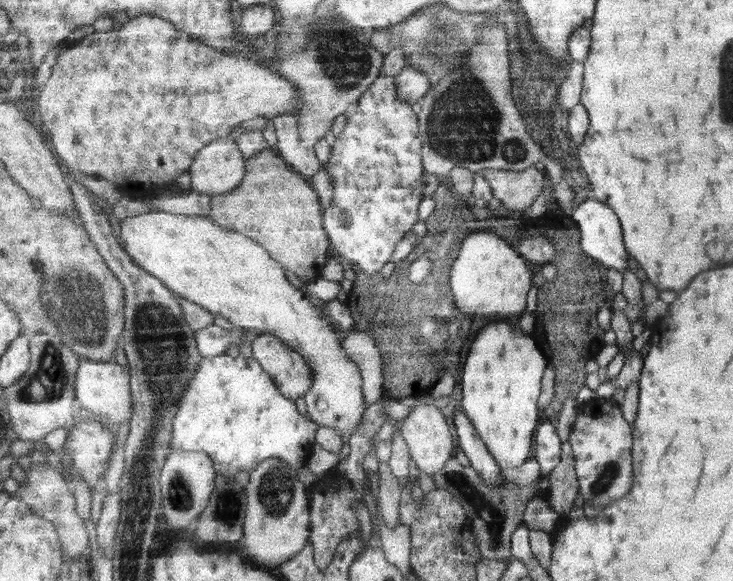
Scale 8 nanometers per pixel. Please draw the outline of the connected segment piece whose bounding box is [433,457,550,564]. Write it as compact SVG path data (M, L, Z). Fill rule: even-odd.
M451 457L451 460L433 475L433 480L437 488L452 492L463 508L466 508L483 557L493 561L505 561L507 564L513 558L513 533L524 523L524 514L530 500L539 494L546 496L550 490L547 477L540 477L540 480L531 486L506 484L502 489L494 489L486 483L479 472L471 466L463 466L456 457Z

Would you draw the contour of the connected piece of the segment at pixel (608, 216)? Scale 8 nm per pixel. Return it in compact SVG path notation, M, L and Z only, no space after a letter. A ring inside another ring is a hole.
M589 199L579 204L572 211L571 217L578 224L582 237L582 250L585 253L598 260L606 268L612 268L622 273L629 270L629 262L627 262L629 253L625 248L621 222L619 222L619 216L613 212L612 208L599 202L599 200Z

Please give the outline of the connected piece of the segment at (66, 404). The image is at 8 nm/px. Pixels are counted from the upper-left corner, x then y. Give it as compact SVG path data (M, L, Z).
M47 333L31 334L29 339L30 351L32 352L30 370L17 383L5 388L5 397L7 397L7 406L16 434L21 440L33 442L45 438L51 430L67 428L73 422L73 414L78 409L75 383L81 356L77 352L73 352L73 349L69 348L58 336Z

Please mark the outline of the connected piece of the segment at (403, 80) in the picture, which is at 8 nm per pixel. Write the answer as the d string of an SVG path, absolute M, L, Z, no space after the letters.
M412 63L396 76L396 84L399 99L409 105L420 103L433 87L429 77L415 68Z

